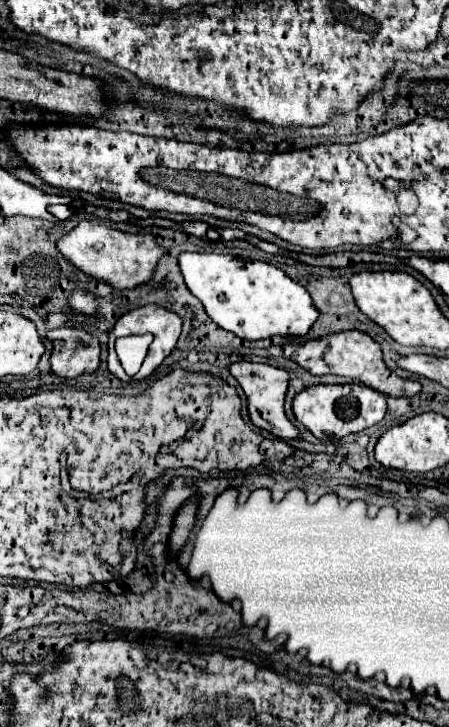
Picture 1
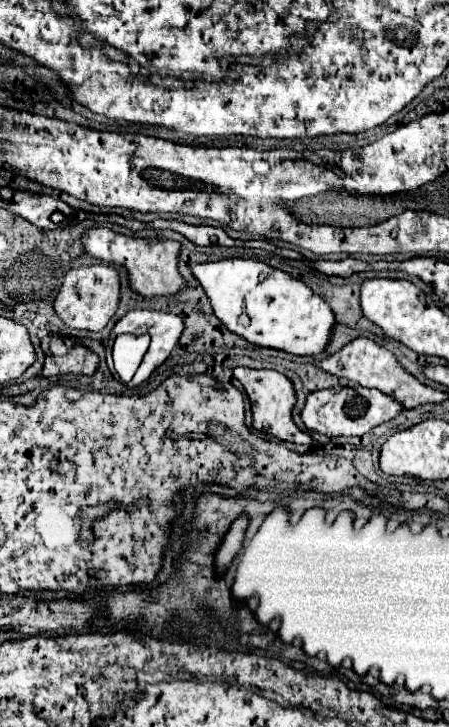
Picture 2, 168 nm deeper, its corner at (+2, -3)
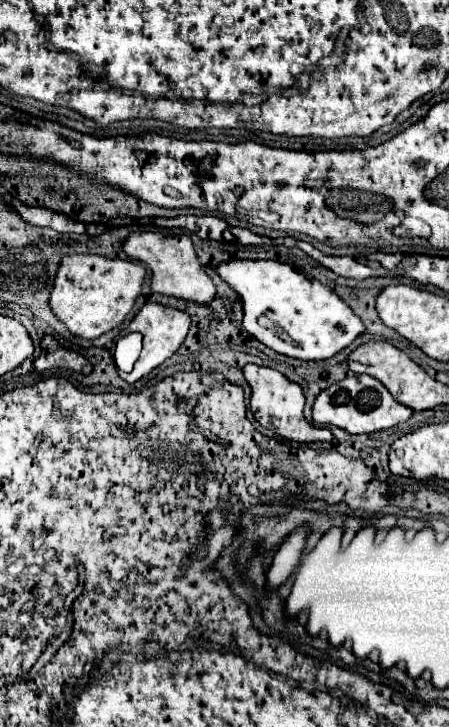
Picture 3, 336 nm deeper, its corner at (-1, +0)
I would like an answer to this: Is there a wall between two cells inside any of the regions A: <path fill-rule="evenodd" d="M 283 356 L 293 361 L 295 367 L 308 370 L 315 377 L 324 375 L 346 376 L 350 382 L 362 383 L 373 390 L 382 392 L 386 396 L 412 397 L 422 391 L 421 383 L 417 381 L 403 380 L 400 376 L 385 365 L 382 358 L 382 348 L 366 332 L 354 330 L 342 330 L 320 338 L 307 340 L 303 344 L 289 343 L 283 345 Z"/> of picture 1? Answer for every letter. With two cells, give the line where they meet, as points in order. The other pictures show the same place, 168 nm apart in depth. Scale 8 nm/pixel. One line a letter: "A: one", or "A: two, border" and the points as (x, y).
A: one

